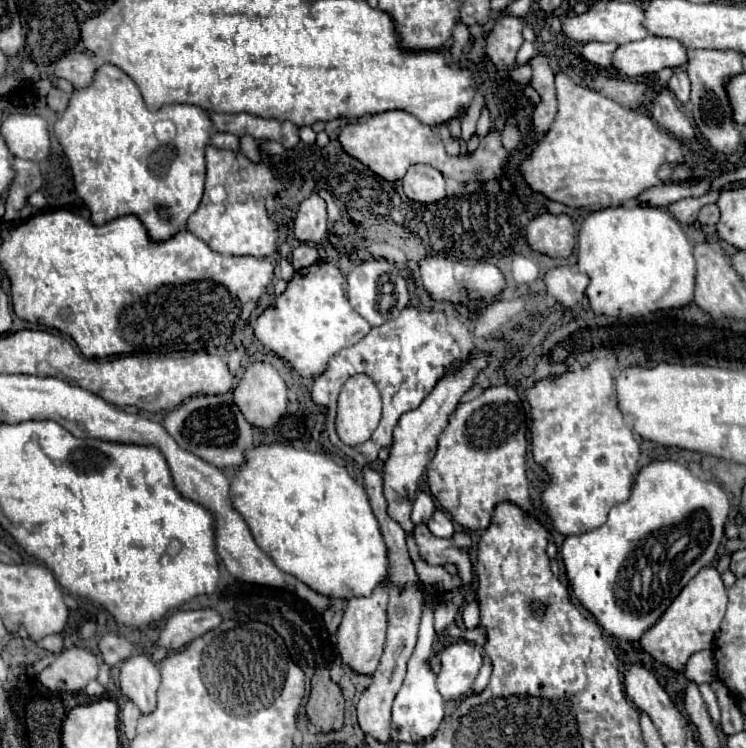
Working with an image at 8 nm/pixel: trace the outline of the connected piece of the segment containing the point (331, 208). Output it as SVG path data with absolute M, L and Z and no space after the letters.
M317 190L319 196L323 196L327 204L327 214L328 214L328 232L332 230L334 223L340 218L340 211L333 200L333 196L327 190Z

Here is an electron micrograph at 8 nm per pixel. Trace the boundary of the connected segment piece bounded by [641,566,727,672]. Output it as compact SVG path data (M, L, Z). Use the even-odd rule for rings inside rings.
M705 566L703 570L699 570L695 578L691 578L691 582L671 602L671 606L661 614L661 618L641 636L641 646L647 654L653 656L653 660L681 672L687 658L693 652L713 648L719 624L725 616L725 608L727 608L727 590L723 586L721 574L713 566Z

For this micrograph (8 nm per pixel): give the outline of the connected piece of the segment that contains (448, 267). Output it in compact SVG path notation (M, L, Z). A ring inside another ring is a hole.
M425 258L421 260L421 282L431 292L435 300L447 300L457 304L457 310L461 316L471 316L469 306L475 306L477 310L485 310L489 304L493 304L495 296L505 288L505 278L499 268L493 264L475 264L467 266L463 262L451 262L447 258Z

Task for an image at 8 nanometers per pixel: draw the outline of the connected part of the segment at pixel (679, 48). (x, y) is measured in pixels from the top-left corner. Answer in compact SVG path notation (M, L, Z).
M647 36L639 42L629 42L613 54L615 68L621 76L645 76L663 68L681 68L689 62L689 50L675 38Z

